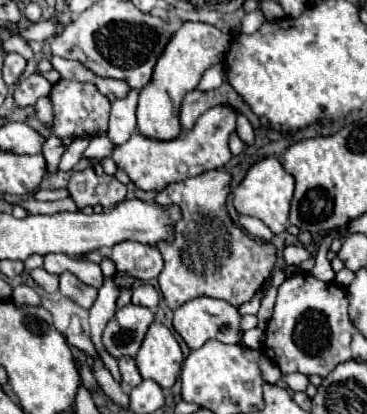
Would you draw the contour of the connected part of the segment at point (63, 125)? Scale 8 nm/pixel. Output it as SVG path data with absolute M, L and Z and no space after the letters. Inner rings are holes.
M59 79L53 89L51 89L51 105L53 105L53 127L45 127L37 115L27 117L27 125L31 125L41 137L49 139L51 135L55 137L71 137L71 139L81 139L81 137L103 137L107 133L107 121L109 121L109 111L111 103L99 89L91 83L81 83L81 81L71 81L71 79Z

